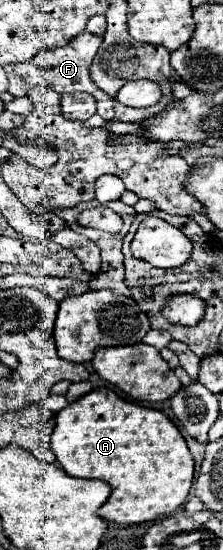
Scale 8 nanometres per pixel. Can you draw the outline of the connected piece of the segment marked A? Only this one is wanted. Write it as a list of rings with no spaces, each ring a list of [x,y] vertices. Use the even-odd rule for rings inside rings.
[[[111,389],[91,391],[61,409],[55,417],[51,447],[59,465],[71,477],[103,479],[111,485],[111,497],[107,499],[105,507],[99,509],[99,517],[105,521],[135,525],[167,517],[185,503],[193,483],[193,457],[175,423],[165,413],[125,401]]]

